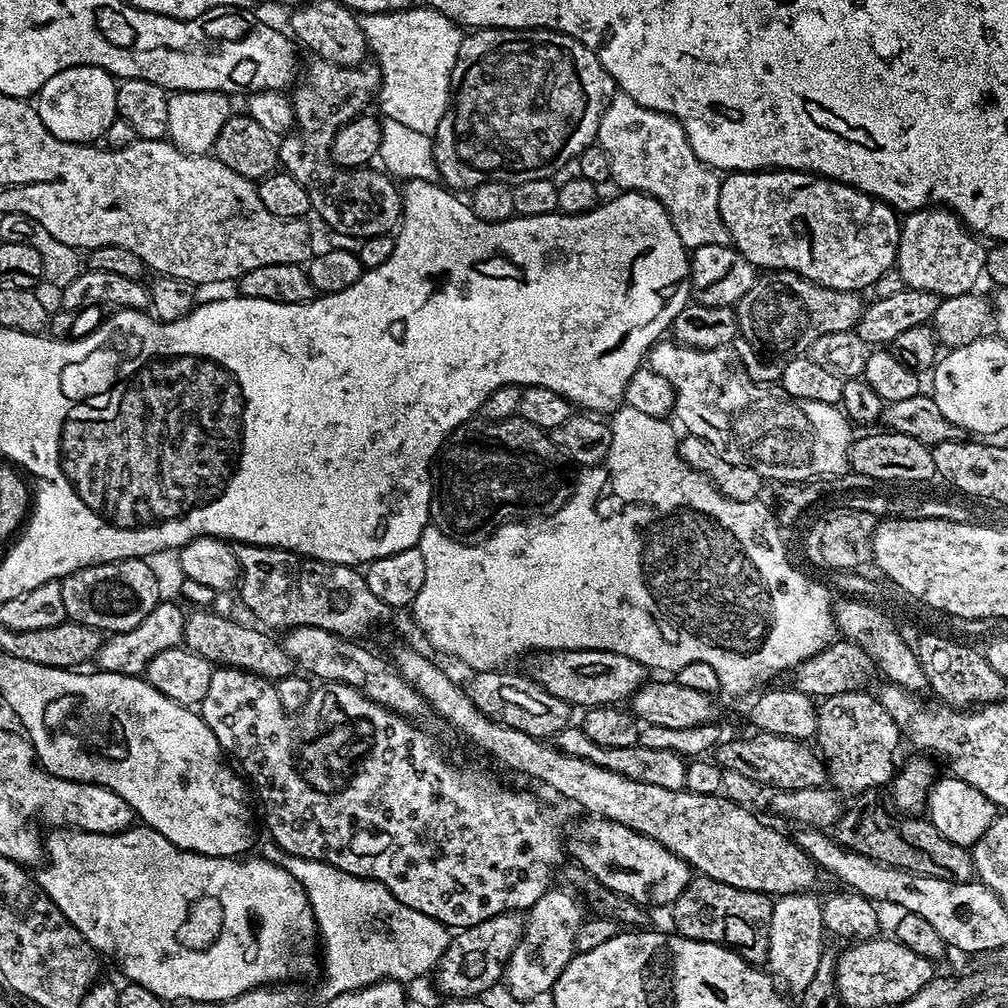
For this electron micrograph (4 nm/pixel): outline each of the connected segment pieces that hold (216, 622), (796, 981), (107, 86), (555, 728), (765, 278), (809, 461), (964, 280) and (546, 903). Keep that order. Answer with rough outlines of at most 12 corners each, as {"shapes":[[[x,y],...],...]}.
{"shapes":[[[196,608],[185,647],[273,682],[296,668],[267,631]],[[822,900],[772,906],[766,968],[802,994],[826,951]],[[67,68],[34,107],[54,138],[92,144],[117,118],[117,77]],[[473,671],[470,702],[537,738],[569,727],[570,705],[527,675]],[[768,270],[734,305],[772,354],[853,331],[860,292]],[[652,345],[674,416],[765,481],[849,471],[837,405],[754,382],[731,347]],[[943,206],[903,217],[905,288],[973,291],[985,245]],[[553,886],[504,965],[516,1000],[547,997],[577,953],[581,901]]]}

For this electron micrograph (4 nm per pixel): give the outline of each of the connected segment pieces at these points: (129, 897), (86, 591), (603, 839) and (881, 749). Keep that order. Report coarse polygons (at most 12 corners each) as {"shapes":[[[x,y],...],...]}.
{"shapes":[[[57,827],[40,889],[161,1000],[318,972],[283,863]],[[144,558],[75,568],[68,620],[134,630],[162,600]],[[597,814],[566,832],[575,863],[641,906],[670,906],[690,865]],[[868,690],[823,697],[814,740],[840,794],[887,785],[894,718]]]}

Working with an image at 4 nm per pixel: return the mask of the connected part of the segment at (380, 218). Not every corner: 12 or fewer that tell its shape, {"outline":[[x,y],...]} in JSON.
{"outline":[[319,58],[290,92],[279,163],[312,212],[360,241],[402,219],[397,181],[331,158],[379,93],[380,65]]}

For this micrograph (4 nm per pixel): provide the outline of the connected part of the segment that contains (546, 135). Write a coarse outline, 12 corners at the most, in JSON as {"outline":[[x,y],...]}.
{"outline":[[478,28],[432,142],[449,189],[552,178],[618,89],[581,40]]}

